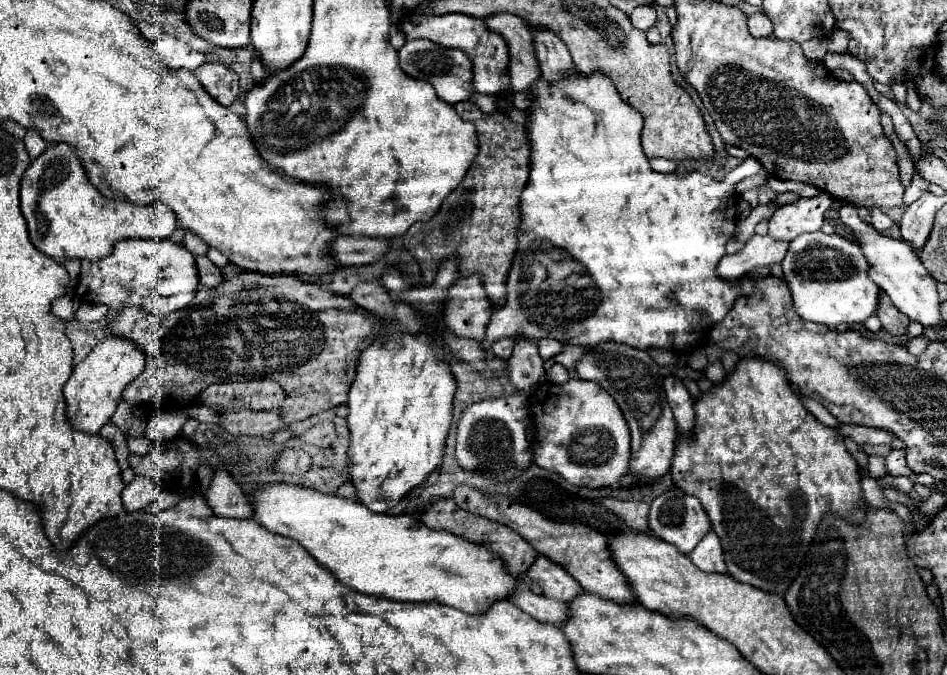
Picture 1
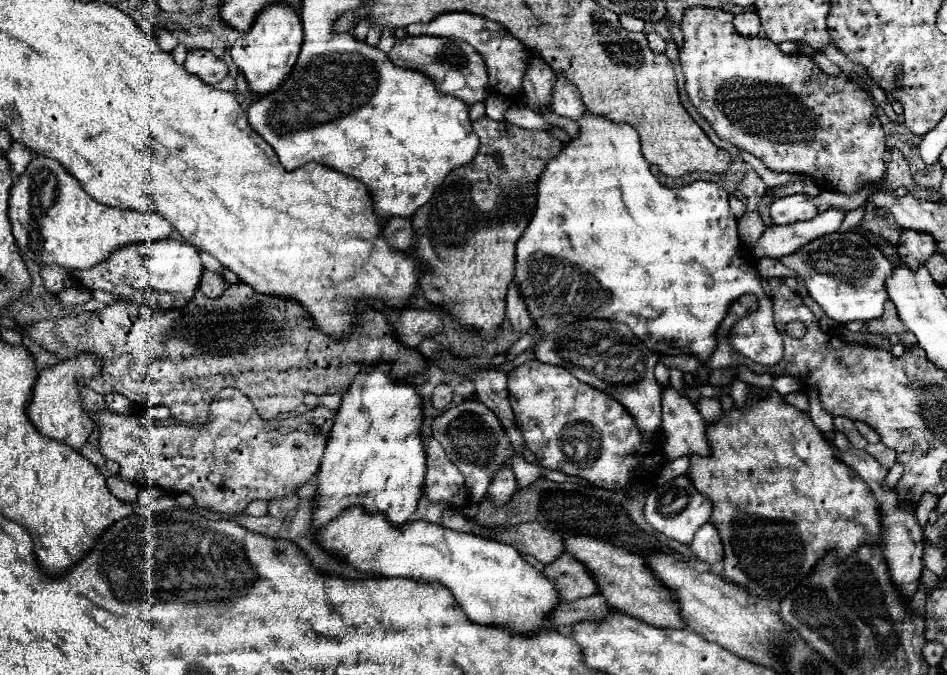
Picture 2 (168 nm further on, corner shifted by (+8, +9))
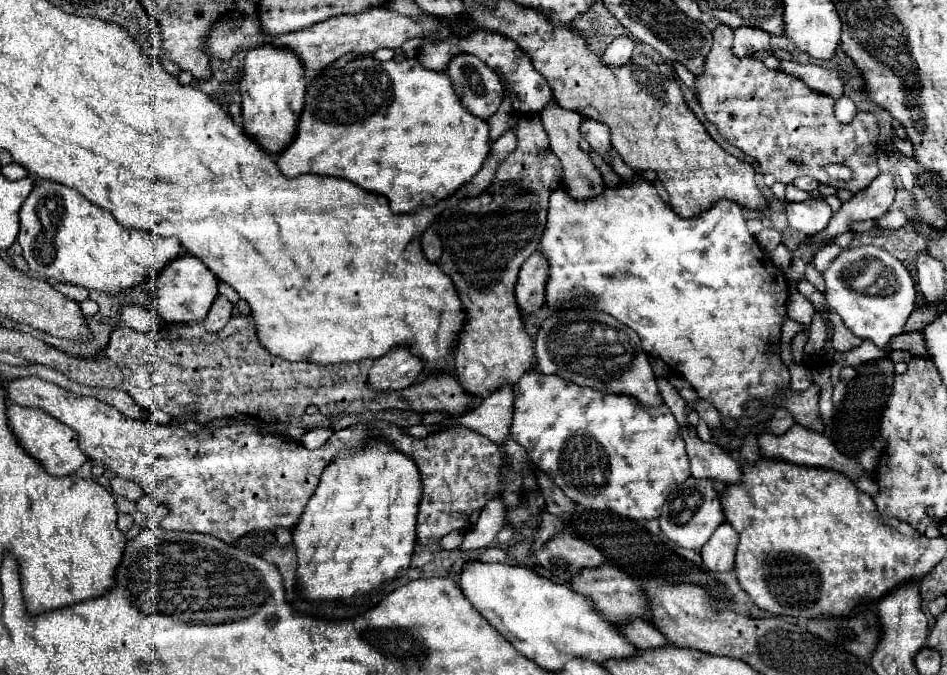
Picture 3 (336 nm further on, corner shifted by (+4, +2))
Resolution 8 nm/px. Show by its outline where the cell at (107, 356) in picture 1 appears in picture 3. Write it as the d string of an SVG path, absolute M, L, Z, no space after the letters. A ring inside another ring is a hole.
M11 404L9 406L9 424L11 424L13 432L17 434L21 446L31 456L41 460L45 470L49 474L53 474L53 476L73 474L77 468L81 468L87 462L87 456L79 448L79 434L73 428L59 422L57 418L49 418L49 414L45 410L41 410L41 408Z

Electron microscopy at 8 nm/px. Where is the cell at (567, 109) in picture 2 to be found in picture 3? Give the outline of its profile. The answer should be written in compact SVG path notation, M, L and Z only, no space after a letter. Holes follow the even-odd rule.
M583 118L581 120L581 134L583 138L591 144L591 148L595 152L599 152L601 156L605 156L605 152L611 148L611 140L609 140L609 128L603 122L597 122L593 118Z

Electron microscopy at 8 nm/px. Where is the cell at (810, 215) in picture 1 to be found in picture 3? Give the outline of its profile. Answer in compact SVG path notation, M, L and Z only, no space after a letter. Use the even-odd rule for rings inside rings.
M821 196L821 198L809 198L805 202L791 202L791 204L787 204L785 214L787 214L787 222L793 230L813 236L813 234L817 234L817 230L823 230L829 224L833 210Z

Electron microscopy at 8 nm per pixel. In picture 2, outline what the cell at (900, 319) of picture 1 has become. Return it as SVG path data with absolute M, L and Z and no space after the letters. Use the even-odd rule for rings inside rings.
M881 317L875 321L867 323L873 333L883 333L883 335L901 335L907 331L907 327L901 323L899 317Z

